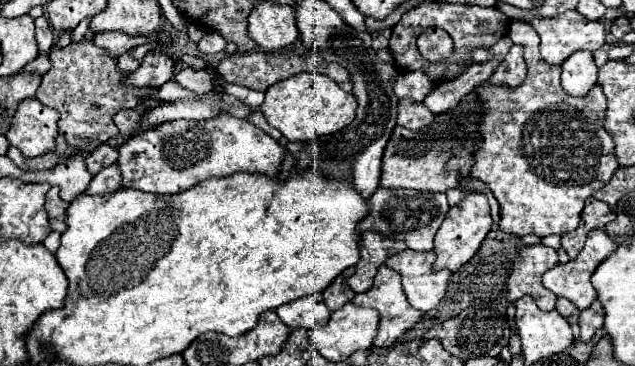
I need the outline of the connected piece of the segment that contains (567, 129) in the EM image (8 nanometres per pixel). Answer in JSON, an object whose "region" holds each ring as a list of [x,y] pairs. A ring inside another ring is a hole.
{"region":[[[511,22],[509,36],[515,44],[525,46],[525,64],[527,76],[525,80],[513,88],[507,84],[479,84],[477,96],[479,104],[485,110],[479,122],[479,138],[473,152],[473,168],[471,176],[489,184],[501,206],[501,222],[499,228],[503,232],[525,236],[545,236],[545,234],[565,234],[577,228],[579,214],[583,204],[595,190],[603,188],[607,180],[611,180],[613,172],[619,168],[617,156],[613,152],[613,138],[603,128],[607,100],[601,84],[595,84],[587,96],[573,98],[561,88],[561,68],[549,66],[539,56],[539,34],[527,22]]]}

